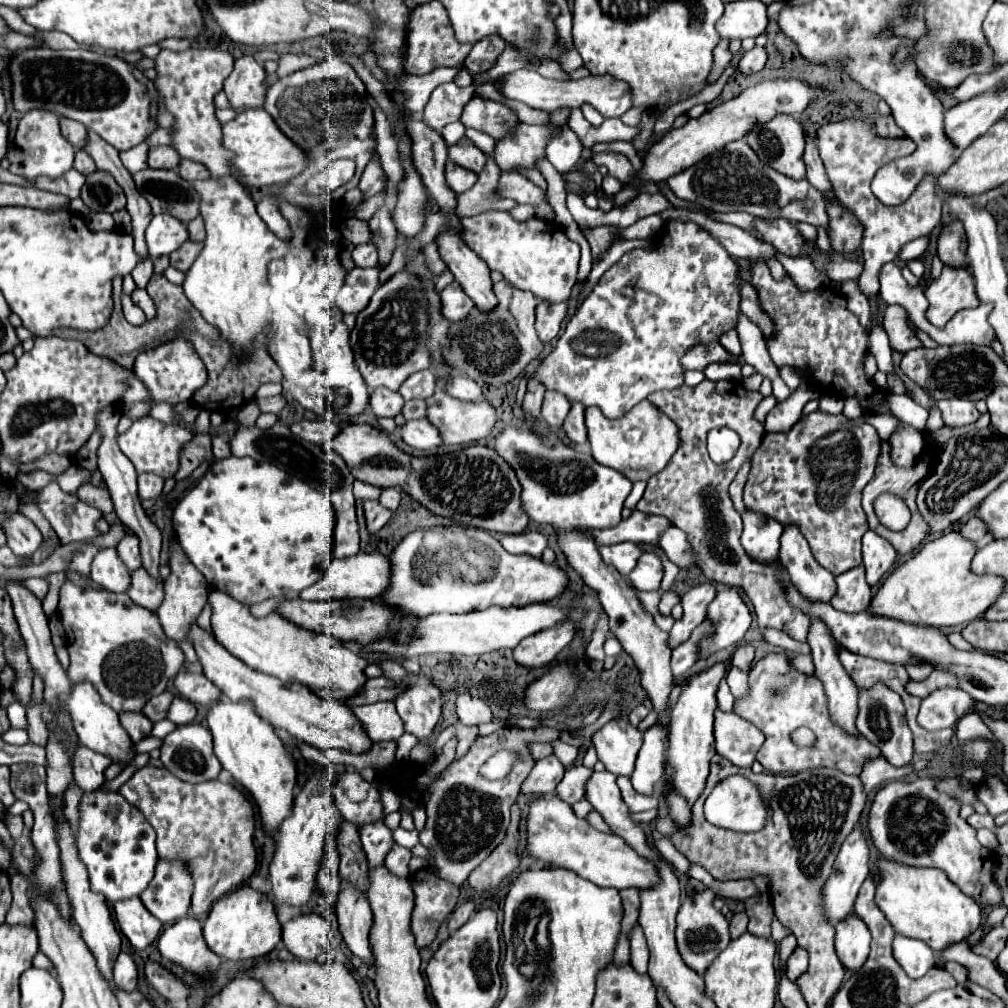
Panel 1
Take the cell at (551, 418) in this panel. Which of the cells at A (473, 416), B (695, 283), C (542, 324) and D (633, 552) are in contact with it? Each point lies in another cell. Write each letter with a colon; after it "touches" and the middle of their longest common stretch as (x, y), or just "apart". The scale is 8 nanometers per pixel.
A: apart
B: touches (560, 393)
C: apart
D: apart

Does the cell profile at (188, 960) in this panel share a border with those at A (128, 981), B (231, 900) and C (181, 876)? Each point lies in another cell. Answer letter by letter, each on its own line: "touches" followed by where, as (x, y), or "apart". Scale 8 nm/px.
A: apart
B: touches (206, 942)
C: touches (176, 920)

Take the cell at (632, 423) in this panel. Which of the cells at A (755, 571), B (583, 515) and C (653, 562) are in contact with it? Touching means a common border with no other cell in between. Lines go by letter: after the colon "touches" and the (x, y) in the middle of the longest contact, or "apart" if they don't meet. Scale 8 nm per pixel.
A: touches (678, 433)
B: touches (609, 467)
C: apart

